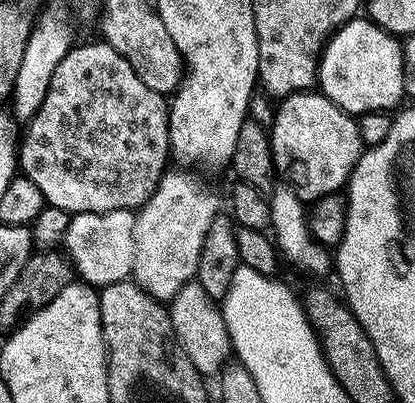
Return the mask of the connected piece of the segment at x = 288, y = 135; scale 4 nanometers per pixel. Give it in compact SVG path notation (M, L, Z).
M312 90L286 95L278 103L281 104L278 107L276 104L271 121L276 174L289 183L305 205L312 205L325 195L340 192L348 184L353 166L361 159L363 144L357 119L325 95Z

